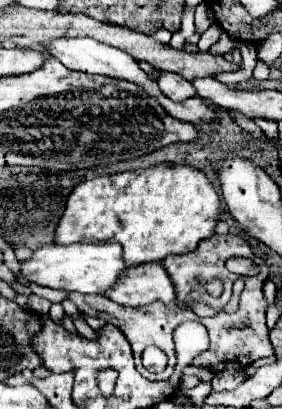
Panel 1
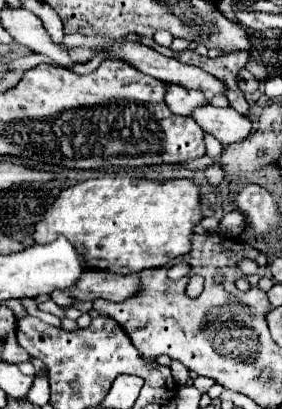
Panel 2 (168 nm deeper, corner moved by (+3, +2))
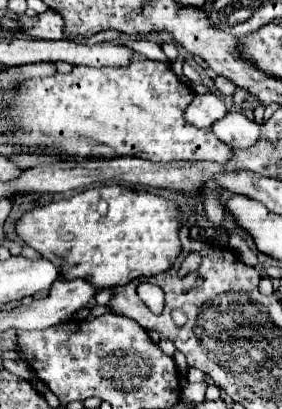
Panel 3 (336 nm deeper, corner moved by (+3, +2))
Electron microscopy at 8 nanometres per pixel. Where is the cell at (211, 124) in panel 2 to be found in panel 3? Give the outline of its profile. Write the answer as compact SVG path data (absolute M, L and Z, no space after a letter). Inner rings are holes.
M241 111L227 113L221 121L217 121L217 125L213 125L213 133L233 149L253 147L261 139L261 127L247 119Z

